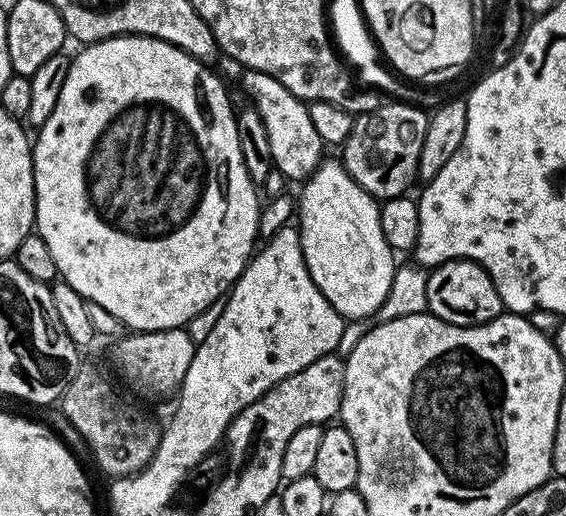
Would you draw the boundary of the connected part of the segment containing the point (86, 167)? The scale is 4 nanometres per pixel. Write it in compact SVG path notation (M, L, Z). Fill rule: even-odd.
M118 35L112 39L103 39L100 43L86 44L67 64L67 72L61 85L61 93L57 97L57 105L53 105L53 113L49 113L49 121L45 121L43 127L38 128L37 134L33 139L33 158L35 161L35 226L34 230L49 245L49 253L53 253L53 261L59 270L58 278L64 283L73 285L77 293L87 301L97 301L101 309L106 309L108 313L113 313L123 322L124 328L132 332L140 331L164 331L174 327L183 327L187 325L190 319L195 319L210 303L218 304L235 286L239 279L239 274L247 268L247 262L251 260L253 252L257 247L257 240L260 238L258 231L259 213L261 200L260 192L257 190L257 184L249 177L245 169L245 157L241 157L241 141L239 140L239 125L236 112L231 112L231 99L227 96L227 91L223 88L223 83L217 76L211 72L212 68L206 63L200 63L189 53L185 53L179 47L174 47L171 43L166 43L160 39L154 39L148 35Z

